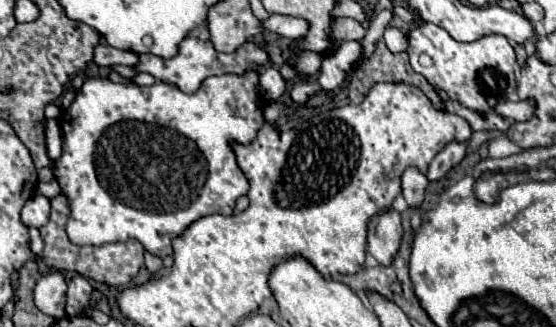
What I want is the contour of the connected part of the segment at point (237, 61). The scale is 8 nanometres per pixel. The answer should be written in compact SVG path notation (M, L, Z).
M187 36L181 42L181 46L179 46L179 54L177 56L165 60L165 58L153 56L153 54L141 54L139 56L139 64L135 66L135 70L137 72L149 72L157 80L167 82L167 84L173 84L173 86L177 86L179 90L183 90L187 94L193 94L193 92L199 90L201 82L205 78L209 78L209 76L219 76L219 74L245 74L247 70L257 70L259 66L265 66L265 64L269 64L269 54L265 52L263 46L259 46L255 42L245 42L235 52L223 54L223 52L217 52L209 40L203 42L199 38Z

